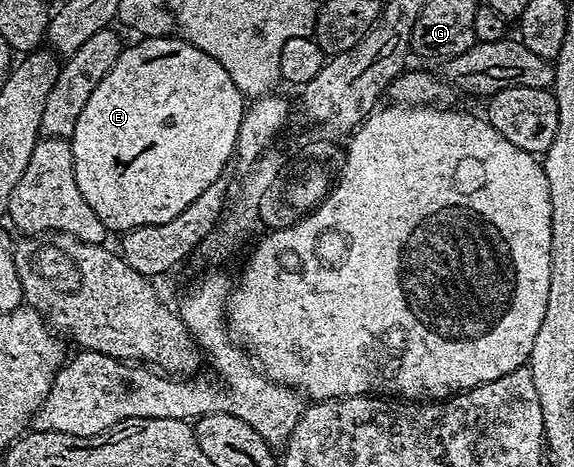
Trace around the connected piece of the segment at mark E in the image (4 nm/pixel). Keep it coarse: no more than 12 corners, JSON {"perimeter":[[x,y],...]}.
{"perimeter":[[141,37],[70,139],[110,232],[174,220],[233,161],[245,96]]}

